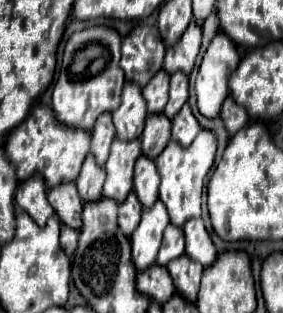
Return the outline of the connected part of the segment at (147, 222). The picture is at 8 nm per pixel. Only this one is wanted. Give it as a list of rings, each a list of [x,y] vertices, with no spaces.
[[[158,200],[152,208],[142,210],[142,220],[134,230],[132,242],[132,262],[138,272],[148,270],[156,262],[156,254],[162,242],[162,232],[168,226],[168,212]]]

